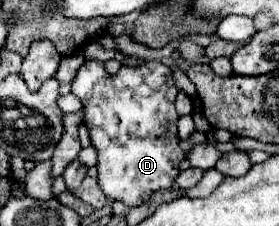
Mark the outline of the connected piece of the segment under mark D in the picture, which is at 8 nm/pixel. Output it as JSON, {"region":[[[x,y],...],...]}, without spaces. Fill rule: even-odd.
{"region":[[[86,60],[74,82],[72,92],[82,100],[84,114],[86,114],[86,128],[92,138],[92,146],[98,150],[98,182],[104,194],[112,200],[120,200],[126,206],[140,206],[144,204],[152,192],[160,188],[174,188],[174,180],[180,174],[180,162],[184,158],[184,152],[180,148],[180,136],[178,136],[178,114],[174,108],[174,100],[178,94],[178,86],[174,80],[174,86],[168,84],[166,74],[172,74],[168,66],[164,66],[160,60],[148,60],[140,62],[138,66],[122,66],[118,74],[108,76],[104,70],[104,64],[98,60]]]}

